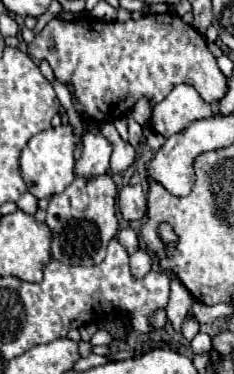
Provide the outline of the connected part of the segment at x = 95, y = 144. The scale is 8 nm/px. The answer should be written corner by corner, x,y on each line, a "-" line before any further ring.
86,132
82,138
82,158
76,160
76,174
106,174
112,156
112,142
102,132

